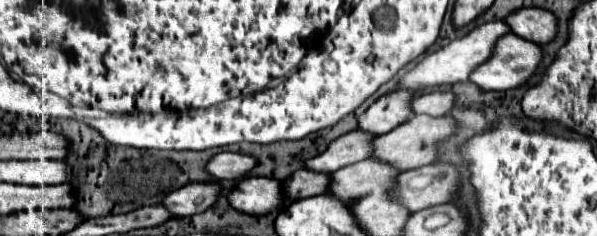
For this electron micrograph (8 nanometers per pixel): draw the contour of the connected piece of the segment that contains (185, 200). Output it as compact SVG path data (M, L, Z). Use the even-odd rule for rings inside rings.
M187 183L181 189L167 193L161 205L177 217L203 213L217 199L219 187L213 183Z

